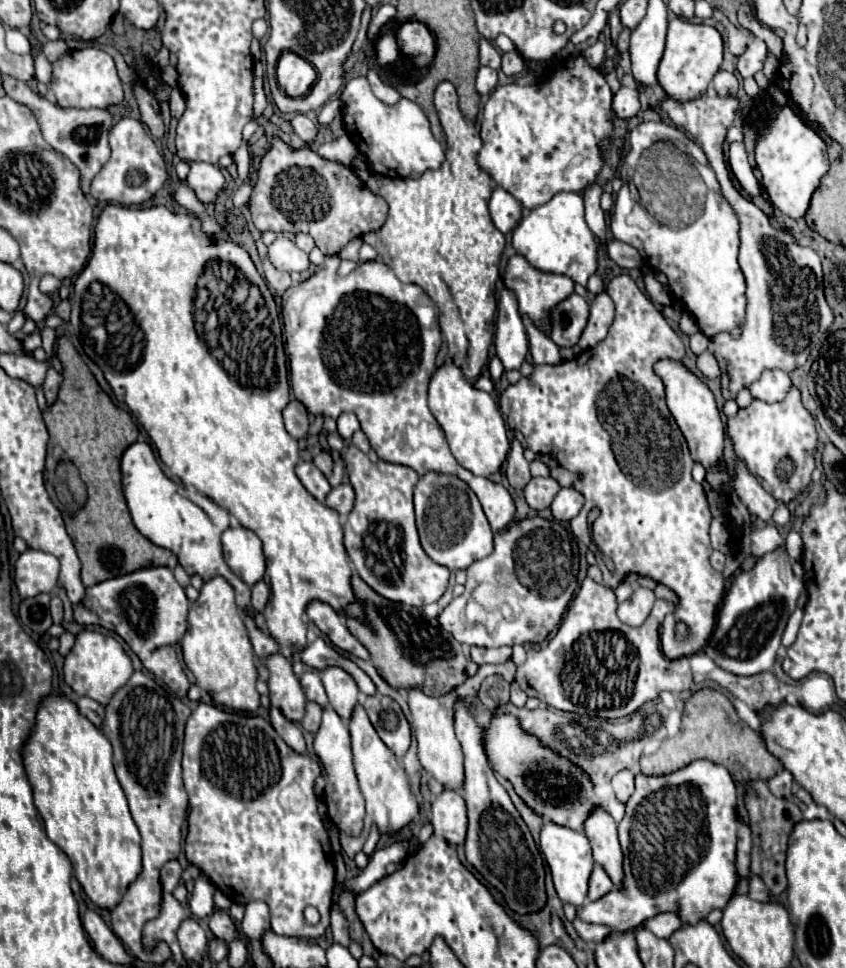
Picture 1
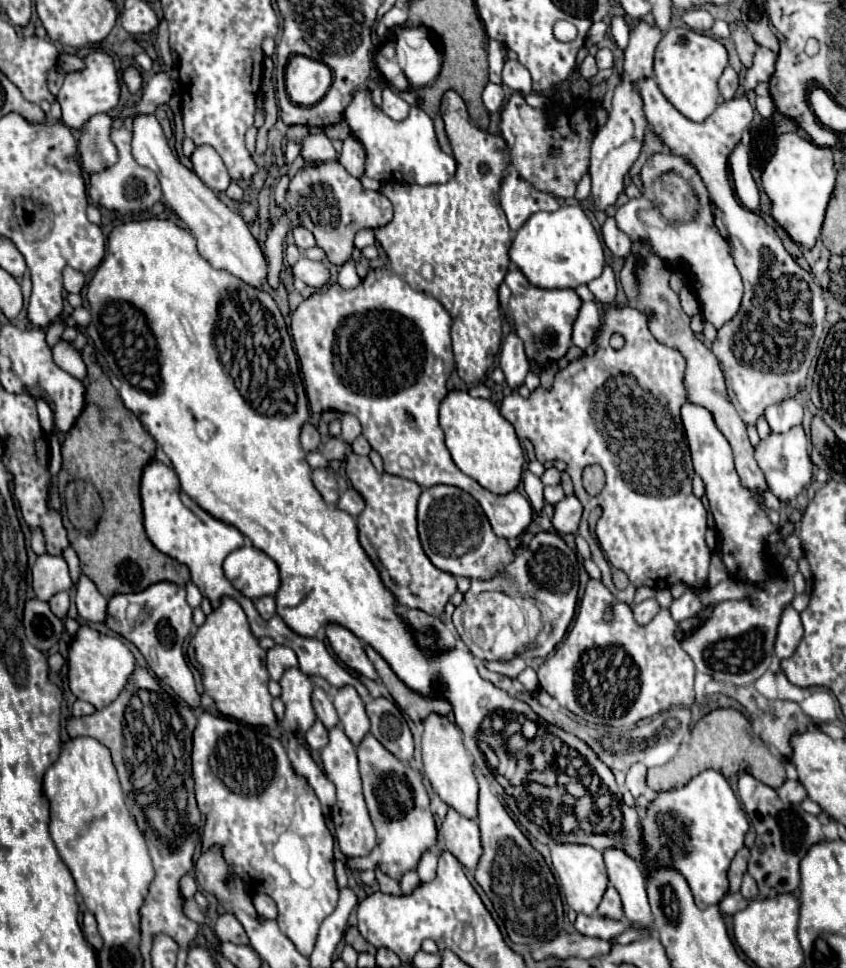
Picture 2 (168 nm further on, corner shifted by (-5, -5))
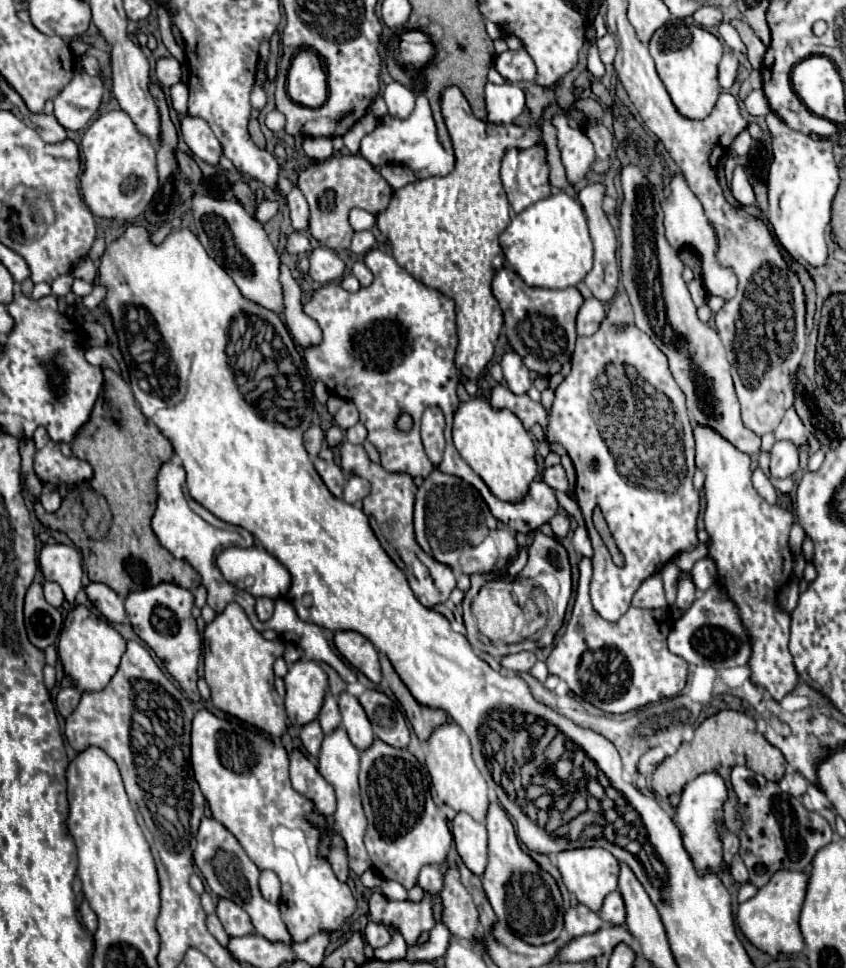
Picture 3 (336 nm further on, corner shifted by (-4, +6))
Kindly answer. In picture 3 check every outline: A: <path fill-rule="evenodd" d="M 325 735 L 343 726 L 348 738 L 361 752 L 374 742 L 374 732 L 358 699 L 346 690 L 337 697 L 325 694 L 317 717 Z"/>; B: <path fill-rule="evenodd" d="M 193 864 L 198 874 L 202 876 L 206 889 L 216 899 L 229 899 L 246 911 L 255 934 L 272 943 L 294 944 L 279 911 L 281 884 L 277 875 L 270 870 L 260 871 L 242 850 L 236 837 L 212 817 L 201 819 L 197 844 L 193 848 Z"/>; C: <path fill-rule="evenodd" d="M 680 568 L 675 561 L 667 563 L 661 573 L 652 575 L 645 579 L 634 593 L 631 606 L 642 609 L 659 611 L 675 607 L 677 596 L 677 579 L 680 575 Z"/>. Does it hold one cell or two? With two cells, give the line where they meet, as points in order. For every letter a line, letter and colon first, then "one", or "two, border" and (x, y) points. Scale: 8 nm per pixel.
A: two, border (337, 698), (336, 702), (340, 713), (341, 725)
B: two, border (261, 871), (257, 882), (259, 892), (269, 902), (278, 904)
C: two, border (660, 573), (664, 598), (670, 607)

